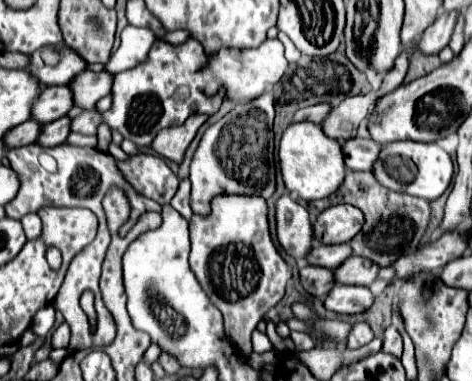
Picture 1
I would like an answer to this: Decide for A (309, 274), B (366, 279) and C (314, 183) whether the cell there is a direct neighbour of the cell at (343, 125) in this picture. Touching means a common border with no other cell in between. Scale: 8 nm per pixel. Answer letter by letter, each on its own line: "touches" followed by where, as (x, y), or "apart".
A: apart
B: apart
C: touches (329, 135)

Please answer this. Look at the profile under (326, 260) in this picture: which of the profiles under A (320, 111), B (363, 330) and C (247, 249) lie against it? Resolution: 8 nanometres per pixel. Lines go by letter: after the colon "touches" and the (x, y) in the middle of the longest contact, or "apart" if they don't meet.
A: apart
B: apart
C: apart

